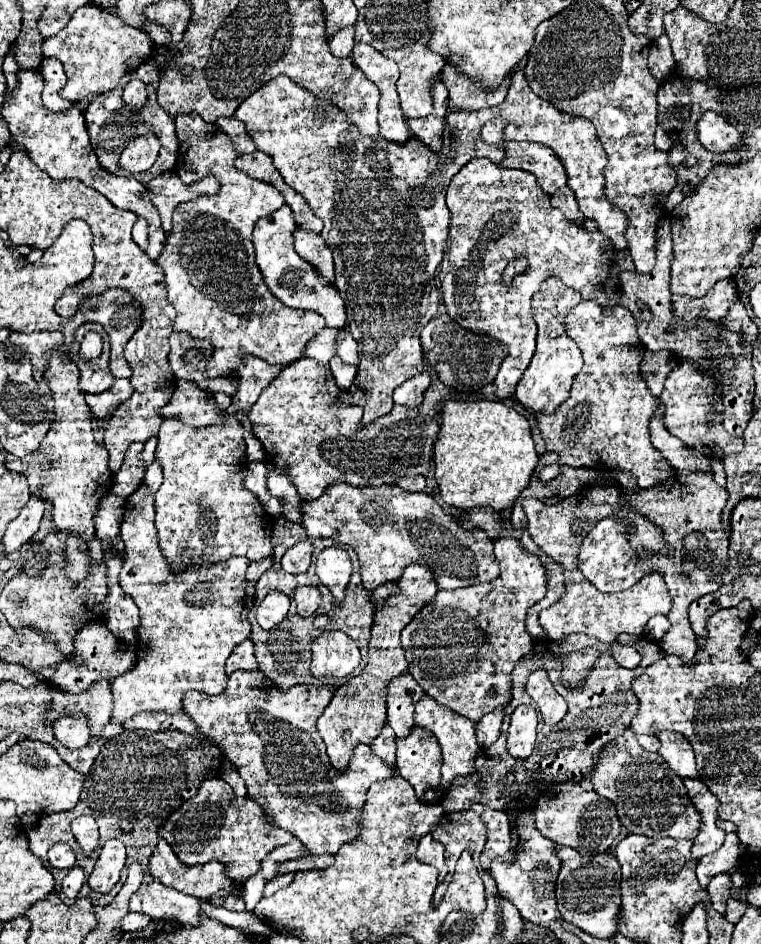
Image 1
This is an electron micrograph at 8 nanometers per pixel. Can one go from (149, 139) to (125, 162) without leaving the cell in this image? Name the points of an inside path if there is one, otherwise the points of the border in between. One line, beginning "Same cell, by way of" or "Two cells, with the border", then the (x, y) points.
Same cell, by way of (153, 150), (134, 166)

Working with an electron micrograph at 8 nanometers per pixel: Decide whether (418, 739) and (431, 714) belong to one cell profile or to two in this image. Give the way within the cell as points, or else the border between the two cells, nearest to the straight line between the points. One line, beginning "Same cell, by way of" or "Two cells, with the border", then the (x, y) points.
Two cells, with the border (414, 727), (430, 731), (442, 749), (442, 782), (440, 782), (438, 787), (427, 787), (427, 790), (423, 791), (423, 799)

